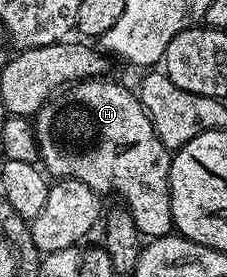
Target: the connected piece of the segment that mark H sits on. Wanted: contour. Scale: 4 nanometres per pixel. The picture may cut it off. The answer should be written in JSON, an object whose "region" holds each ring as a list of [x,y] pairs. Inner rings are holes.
{"region":[[[108,79],[76,81],[47,98],[45,104],[34,114],[35,138],[39,144],[39,161],[42,168],[52,178],[80,180],[95,194],[116,193],[122,204],[133,215],[133,223],[144,238],[165,237],[172,232],[175,220],[171,214],[171,174],[172,150],[157,139],[153,123],[139,102],[138,96],[123,85]]]}

